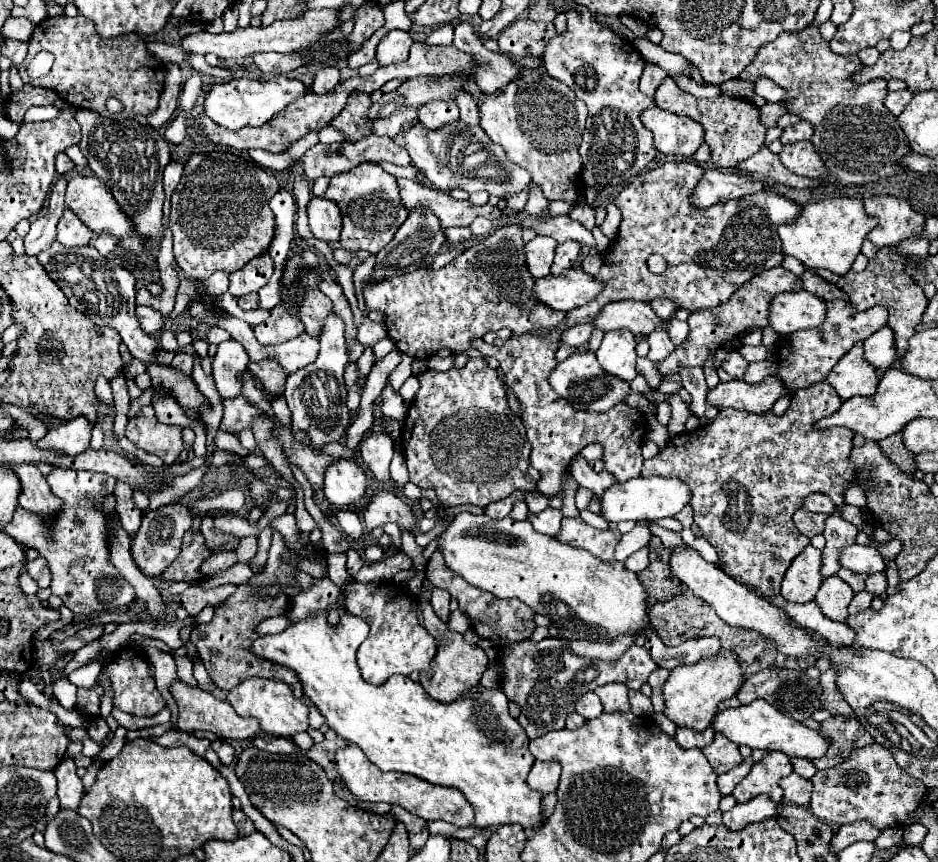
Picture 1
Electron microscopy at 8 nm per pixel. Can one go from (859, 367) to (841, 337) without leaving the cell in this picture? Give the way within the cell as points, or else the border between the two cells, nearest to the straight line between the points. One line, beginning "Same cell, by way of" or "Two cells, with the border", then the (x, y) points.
Two cells, with the border (827, 380), (828, 374), (839, 362), (839, 359), (844, 357), (845, 353), (848, 353), (857, 341), (864, 341)

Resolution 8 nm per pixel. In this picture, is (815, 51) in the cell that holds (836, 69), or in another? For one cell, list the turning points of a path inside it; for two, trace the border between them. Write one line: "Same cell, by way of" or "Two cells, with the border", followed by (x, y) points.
Same cell, by way of (836, 70), (823, 69)

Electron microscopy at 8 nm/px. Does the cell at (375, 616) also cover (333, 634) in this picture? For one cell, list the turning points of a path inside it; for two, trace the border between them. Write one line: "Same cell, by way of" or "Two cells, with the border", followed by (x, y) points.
Two cells, with the border (343, 603), (350, 612), (358, 614), (369, 625), (368, 637), (361, 643), (355, 656), (362, 678), (367, 683), (383, 685), (393, 675), (409, 676)

